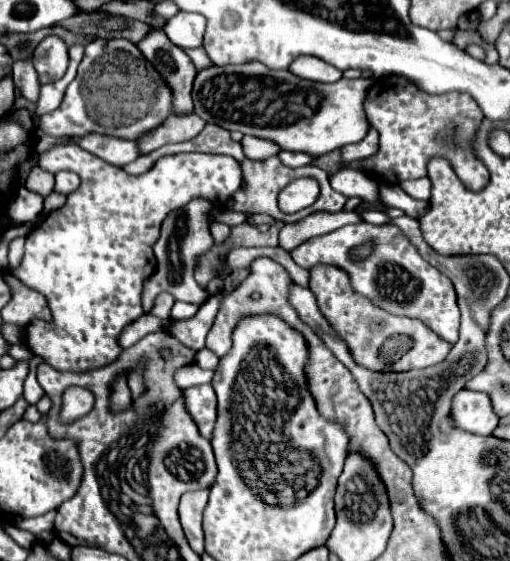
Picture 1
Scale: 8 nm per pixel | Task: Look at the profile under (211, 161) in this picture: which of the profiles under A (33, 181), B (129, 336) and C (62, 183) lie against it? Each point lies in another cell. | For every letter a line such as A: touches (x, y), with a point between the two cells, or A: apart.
A: touches (44, 169)
B: touches (124, 328)
C: touches (76, 174)

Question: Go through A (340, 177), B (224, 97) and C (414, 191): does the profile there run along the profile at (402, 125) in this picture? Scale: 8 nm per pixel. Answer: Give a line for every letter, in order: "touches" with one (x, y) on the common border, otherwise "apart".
A: touches (365, 172)
B: touches (364, 106)
C: touches (412, 179)

